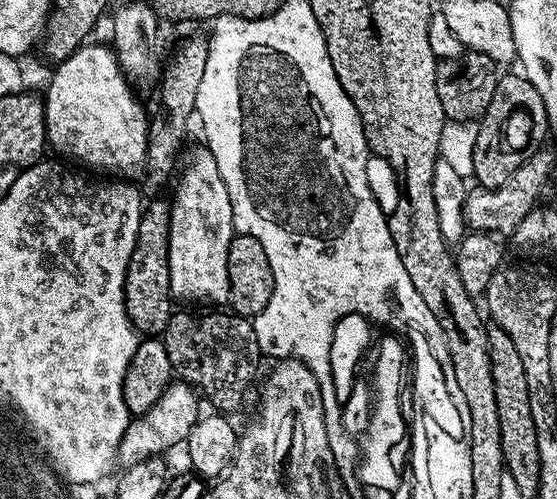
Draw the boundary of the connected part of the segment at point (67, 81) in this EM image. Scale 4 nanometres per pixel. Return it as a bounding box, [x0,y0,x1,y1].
[42,43,149,179]

